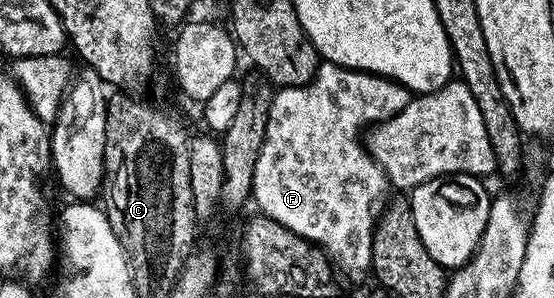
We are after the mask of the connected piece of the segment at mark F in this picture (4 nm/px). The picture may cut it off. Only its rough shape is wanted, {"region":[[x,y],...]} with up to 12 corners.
{"region":[[323,61],[268,126],[252,202],[352,281],[371,269],[382,180],[326,182],[326,154],[411,91]]}

